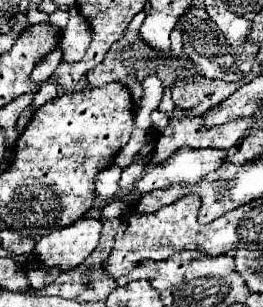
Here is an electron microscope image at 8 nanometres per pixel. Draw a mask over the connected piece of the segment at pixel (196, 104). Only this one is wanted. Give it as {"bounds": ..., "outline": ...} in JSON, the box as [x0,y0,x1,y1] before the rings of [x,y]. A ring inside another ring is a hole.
{"bounds":[171,76,211,118],"outline":[[[197,76],[193,82],[177,80],[171,86],[171,98],[179,110],[189,114],[189,118],[199,116],[211,108],[211,80]]]}

